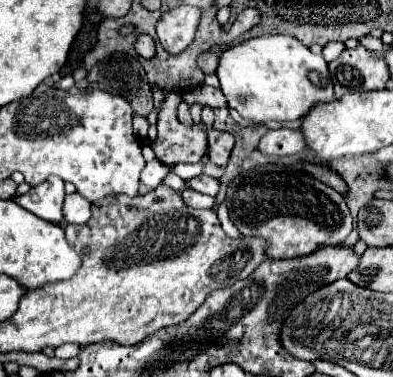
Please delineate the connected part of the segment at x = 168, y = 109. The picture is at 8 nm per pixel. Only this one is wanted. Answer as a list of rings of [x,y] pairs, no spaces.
[[[167,94],[157,122],[157,140],[151,142],[155,156],[169,168],[179,162],[199,162],[207,152],[207,134],[199,128],[187,128],[177,120],[177,106],[181,96]]]

